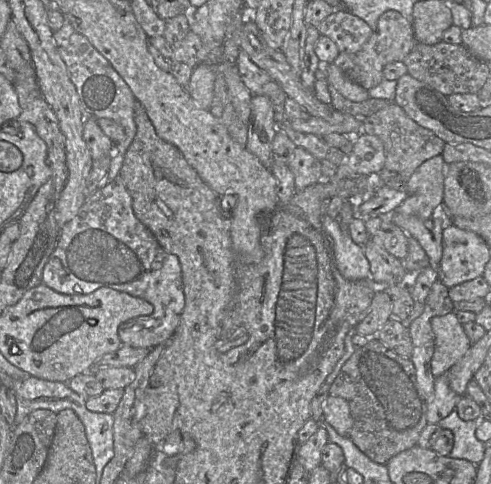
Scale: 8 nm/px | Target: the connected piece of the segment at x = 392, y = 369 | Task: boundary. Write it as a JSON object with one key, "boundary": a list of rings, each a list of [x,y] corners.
{"boundary":[[[376,337],[355,350],[331,385],[329,395],[348,402],[353,419],[349,438],[365,455],[379,464],[386,465],[395,455],[418,445],[420,434],[428,424],[427,401],[418,387],[411,359],[399,356]]]}

